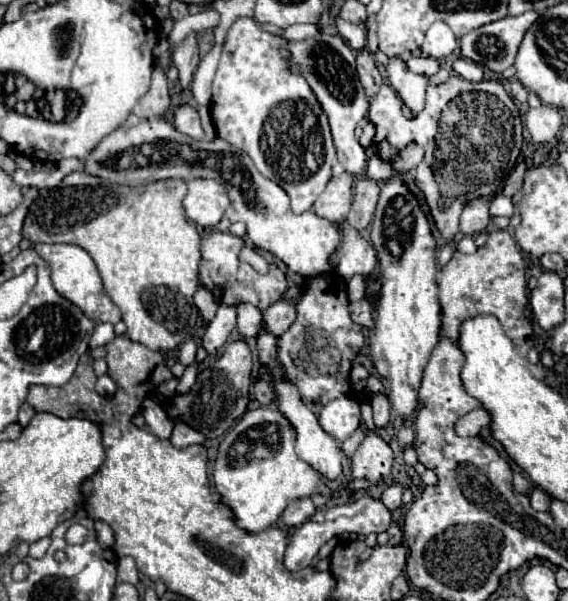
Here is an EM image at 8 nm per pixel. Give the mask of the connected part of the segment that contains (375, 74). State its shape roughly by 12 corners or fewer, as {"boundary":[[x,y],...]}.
{"boundary":[[358,51],[356,71],[368,97],[382,85],[374,55]]}

